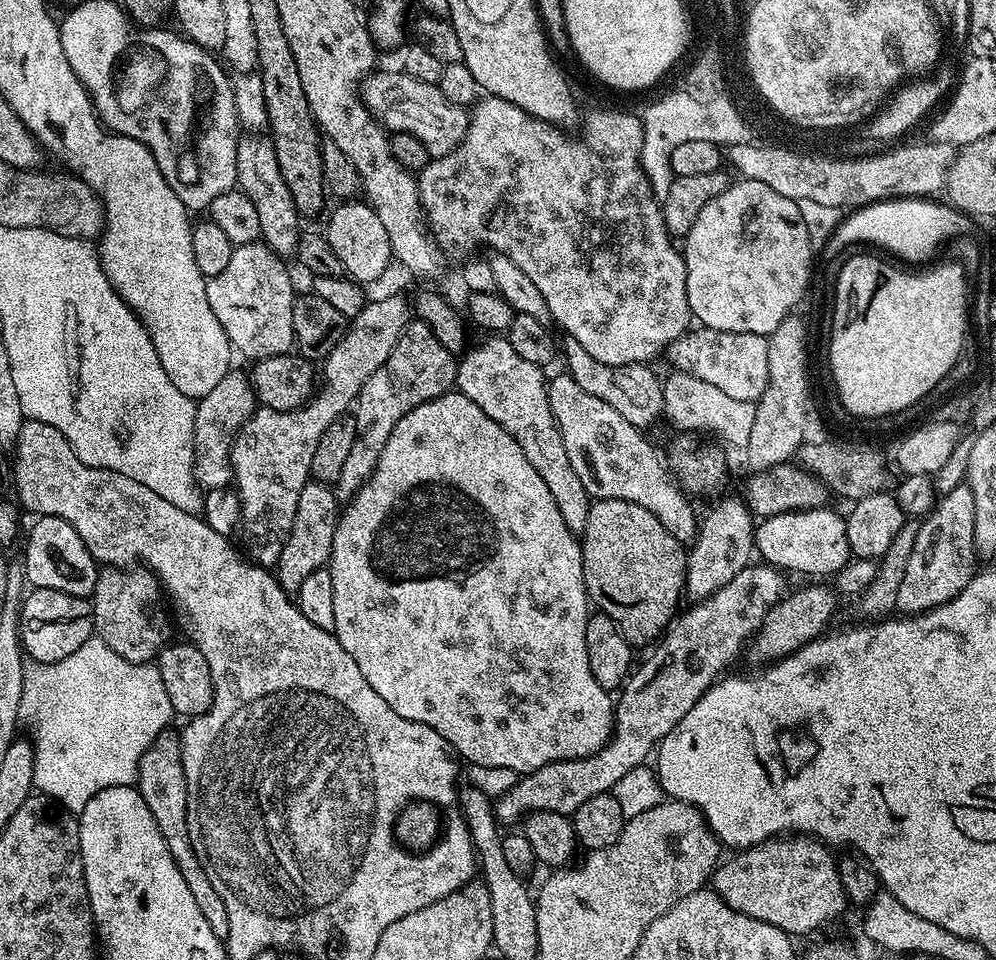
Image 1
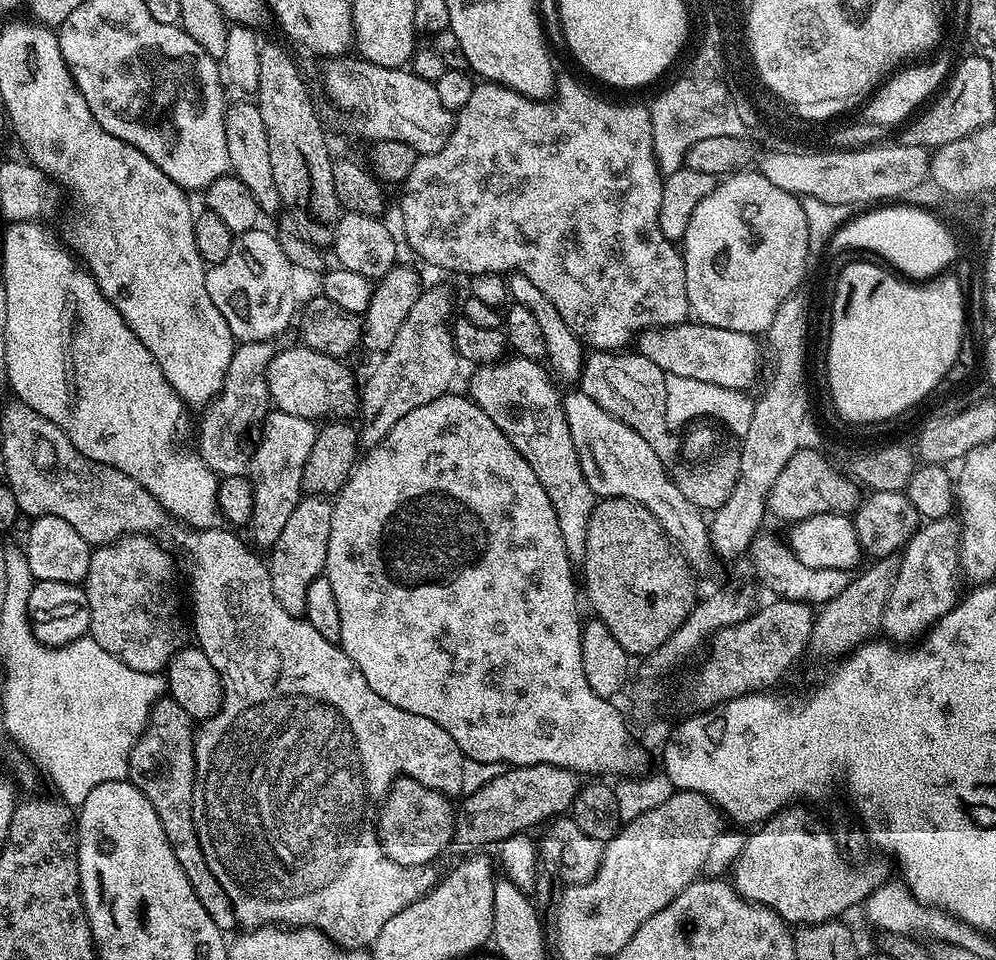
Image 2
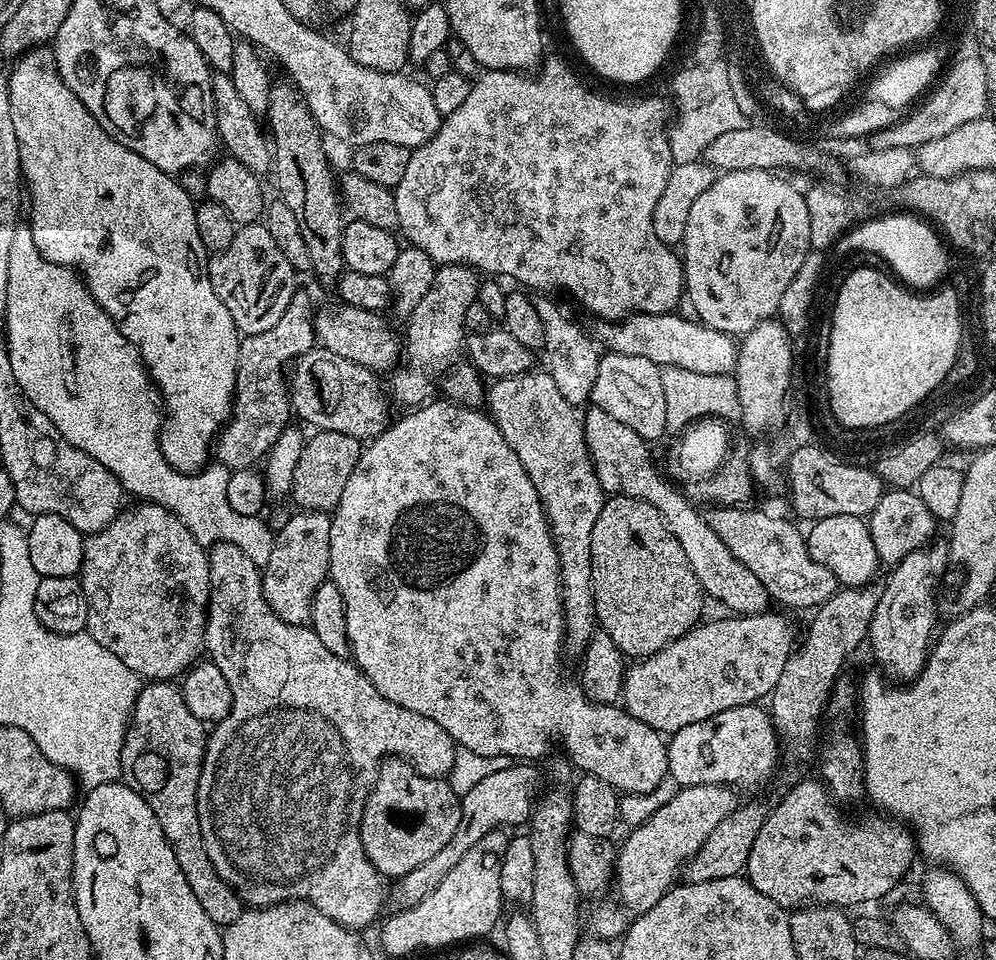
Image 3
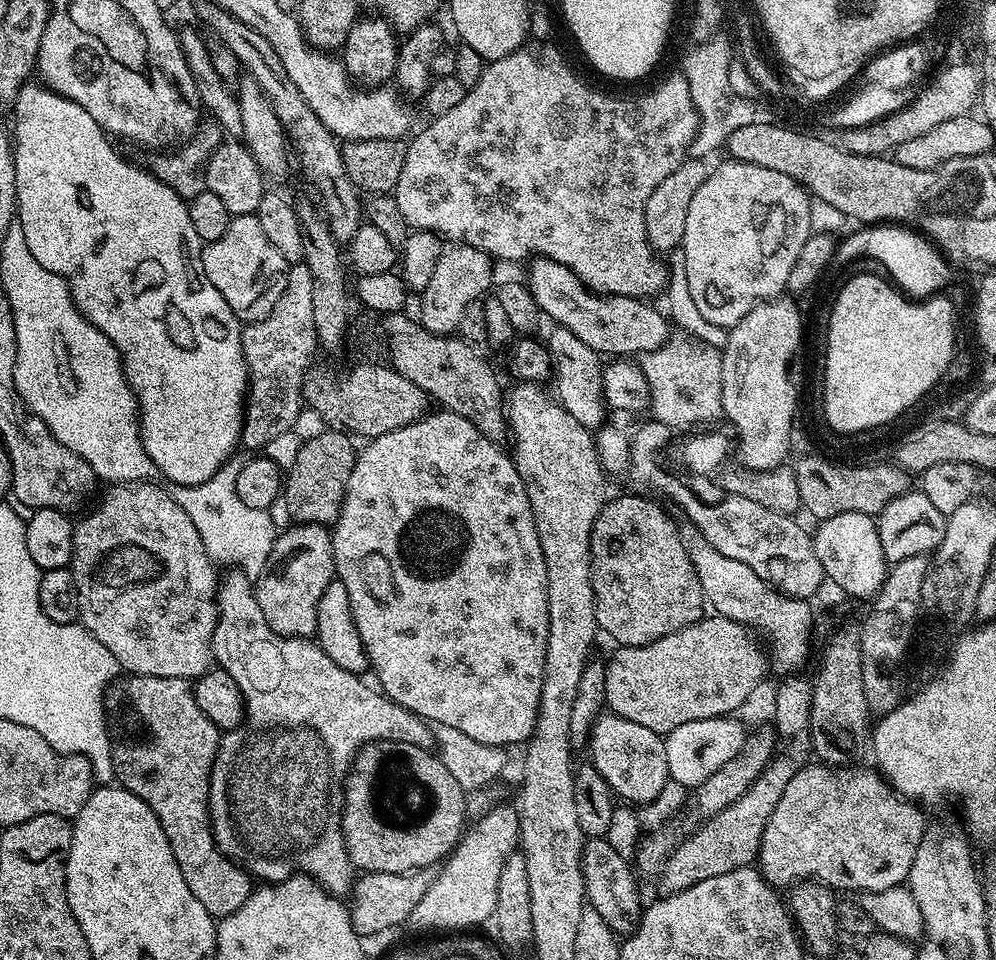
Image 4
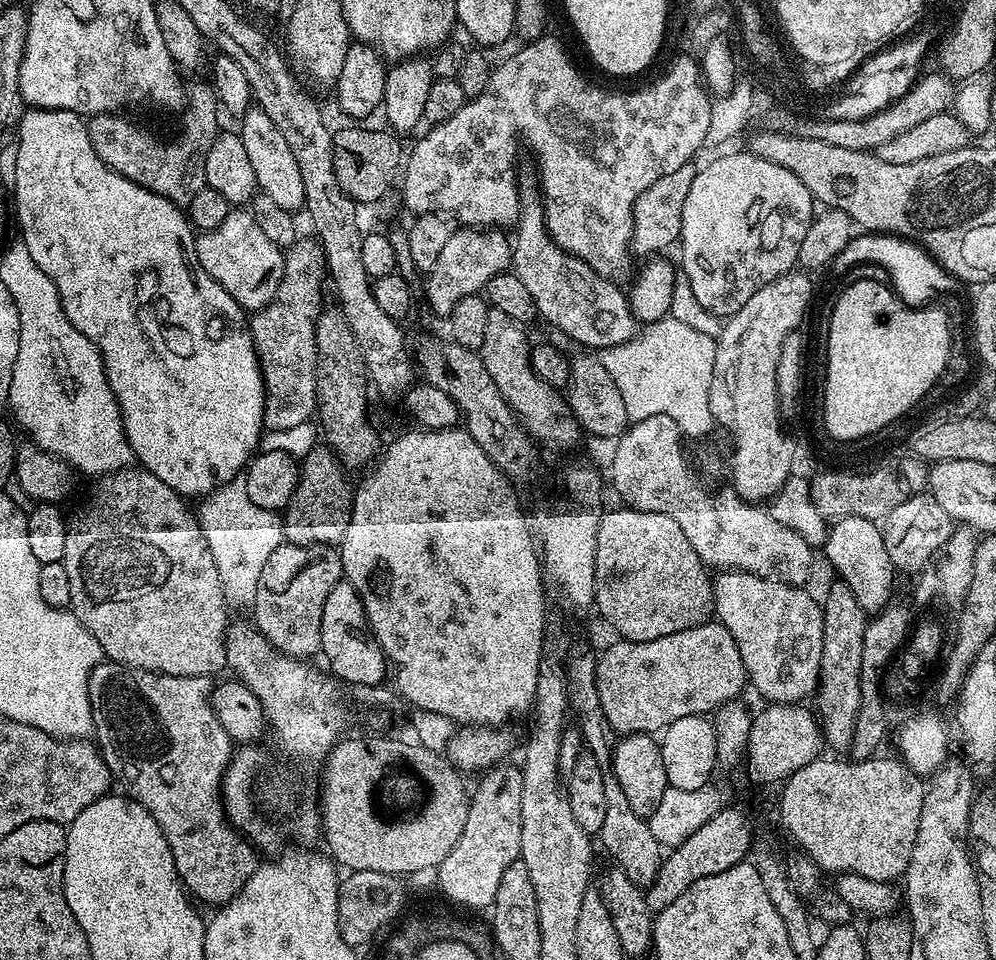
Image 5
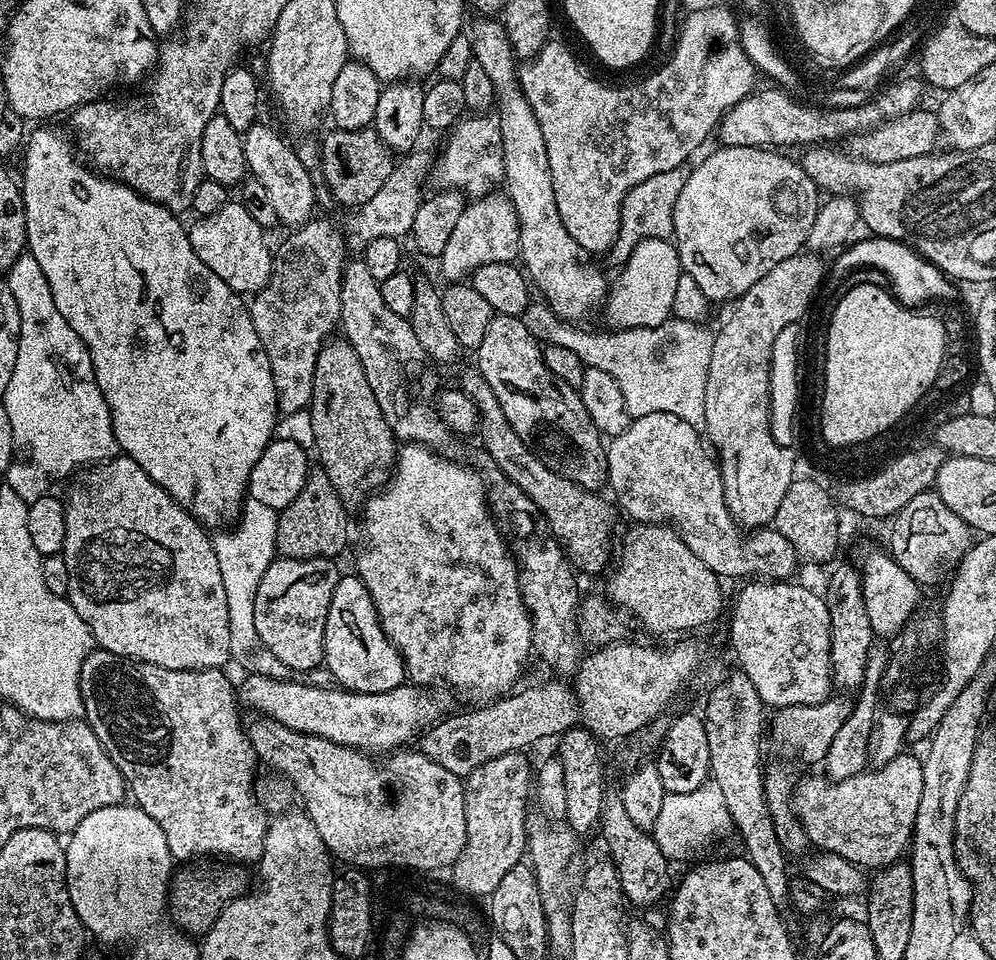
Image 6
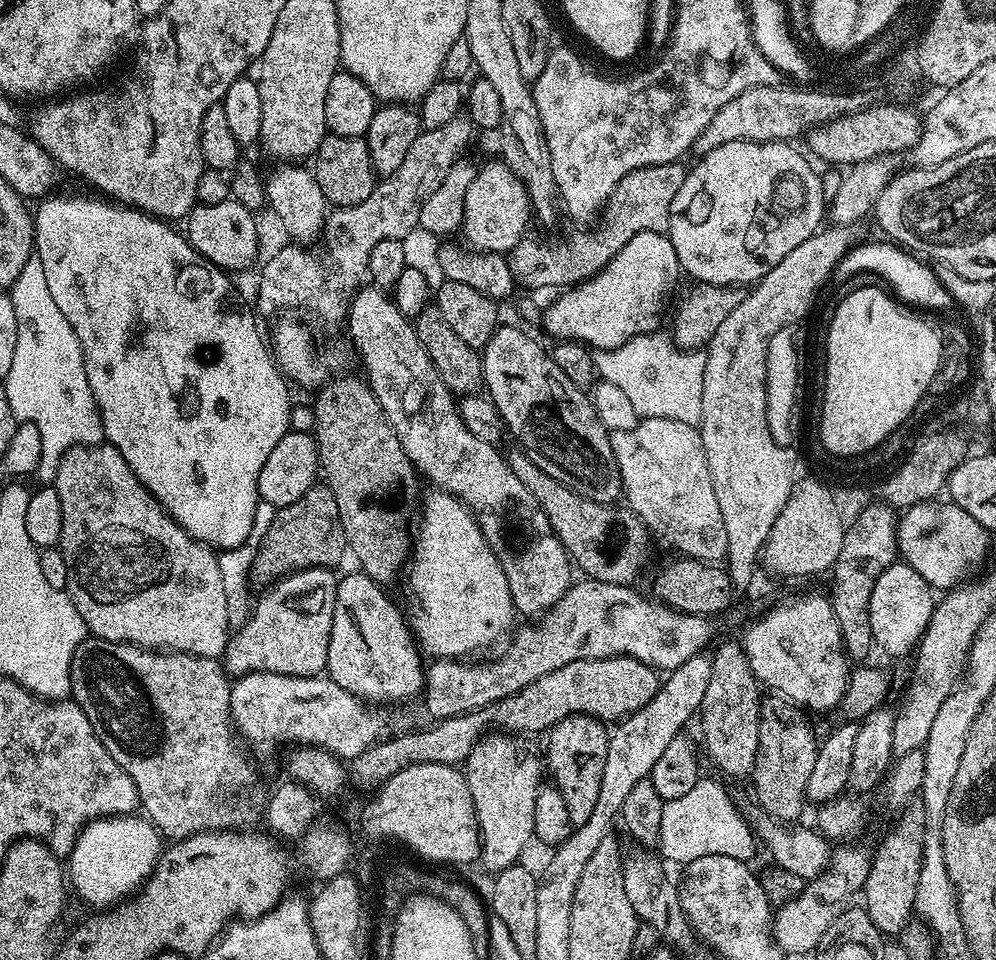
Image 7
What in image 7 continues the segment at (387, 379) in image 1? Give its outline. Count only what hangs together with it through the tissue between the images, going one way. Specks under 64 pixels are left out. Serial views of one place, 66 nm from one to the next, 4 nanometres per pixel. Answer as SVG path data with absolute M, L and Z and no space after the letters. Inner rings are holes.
M500 158L489 164L480 164L474 182L466 190L464 203L463 243L478 252L512 252L514 246L525 239L524 227L530 221L529 200L526 189Z

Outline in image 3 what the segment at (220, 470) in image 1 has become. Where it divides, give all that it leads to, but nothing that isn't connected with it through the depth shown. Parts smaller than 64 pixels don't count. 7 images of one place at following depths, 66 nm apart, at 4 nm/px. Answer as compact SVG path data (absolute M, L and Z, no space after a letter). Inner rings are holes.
M304 292L295 293L292 296L290 306L286 306L286 314L282 314L282 318L278 318L278 323L275 326L270 326L270 330L266 330L262 334L244 336L241 339L236 359L236 393L232 396L232 414L214 441L214 456L221 465L231 470L251 468L259 465L267 457L274 442L284 433L284 429L289 427L291 420L288 419L293 419L294 416L286 369L302 354L309 352L315 344L314 303L312 304L311 298Z

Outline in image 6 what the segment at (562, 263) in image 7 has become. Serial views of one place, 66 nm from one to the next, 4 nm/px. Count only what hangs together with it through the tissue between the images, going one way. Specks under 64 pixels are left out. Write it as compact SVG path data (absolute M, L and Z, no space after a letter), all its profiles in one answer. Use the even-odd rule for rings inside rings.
M687 167L666 170L666 174L654 174L654 178L646 178L646 182L638 182L626 194L620 207L620 229L618 238L606 253L606 259L615 266L622 266L630 258L634 246L646 238L669 239L674 233L674 206L678 202L678 194L682 194L682 186L686 186Z

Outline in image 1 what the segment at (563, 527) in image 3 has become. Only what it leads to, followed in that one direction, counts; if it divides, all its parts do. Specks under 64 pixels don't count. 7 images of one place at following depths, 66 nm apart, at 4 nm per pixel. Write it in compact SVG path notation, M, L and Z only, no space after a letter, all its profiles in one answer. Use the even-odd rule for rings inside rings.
M492 334L484 338L481 344L473 343L459 357L455 387L466 398L470 398L474 406L490 414L490 418L494 418L494 422L498 422L498 426L502 426L502 430L510 433L514 442L522 446L522 454L526 454L530 466L538 470L554 502L558 502L562 522L566 522L571 532L583 533L592 500L586 486L582 486L578 479L578 474L574 474L574 466L570 466L566 446L562 446L562 434L550 410L545 369L534 366L534 362L523 360L503 335Z

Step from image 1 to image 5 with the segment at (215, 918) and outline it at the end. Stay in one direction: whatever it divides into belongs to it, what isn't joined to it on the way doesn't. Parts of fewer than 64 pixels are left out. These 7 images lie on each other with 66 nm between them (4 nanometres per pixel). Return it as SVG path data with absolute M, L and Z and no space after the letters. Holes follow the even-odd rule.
M102 662L90 674L88 679L88 693L90 694L90 706L92 707L92 726L94 729L94 740L100 749L100 755L103 756L106 766L112 772L117 781L125 784L127 795L136 800L144 809L158 822L158 826L164 831L166 842L170 846L170 854L174 854L174 866L180 875L180 883L201 905L212 904L219 906L230 902L246 886L246 878L254 874L258 867L257 849L253 848L235 828L232 827L224 807L222 799L222 785L224 782L224 772L228 768L228 763L232 761L234 751L234 741L230 734L222 726L212 709L212 690L214 684L206 676L175 676L174 674L162 674L161 672L151 672L141 668L131 668L125 664L113 664L111 662Z

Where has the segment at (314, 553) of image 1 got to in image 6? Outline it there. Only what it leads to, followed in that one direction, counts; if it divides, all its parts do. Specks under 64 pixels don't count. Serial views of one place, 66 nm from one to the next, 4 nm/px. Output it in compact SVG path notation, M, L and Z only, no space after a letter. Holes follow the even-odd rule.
M315 556L297 560L295 558L276 558L262 576L258 585L257 598L254 599L254 626L263 648L270 655L276 655L293 673L308 672L320 668L324 658L324 635L326 634L326 614L330 614L330 602L334 598L334 586L338 586L342 569L335 559Z

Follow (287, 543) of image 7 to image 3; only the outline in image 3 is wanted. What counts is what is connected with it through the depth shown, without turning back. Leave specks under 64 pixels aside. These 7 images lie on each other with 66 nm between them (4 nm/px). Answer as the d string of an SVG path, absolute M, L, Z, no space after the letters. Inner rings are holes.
M313 431L304 441L304 449L298 457L298 466L294 466L294 482L290 500L296 503L297 509L305 512L331 513L346 490L346 481L354 474L358 458L362 451L361 441L350 438L350 434L337 432Z

